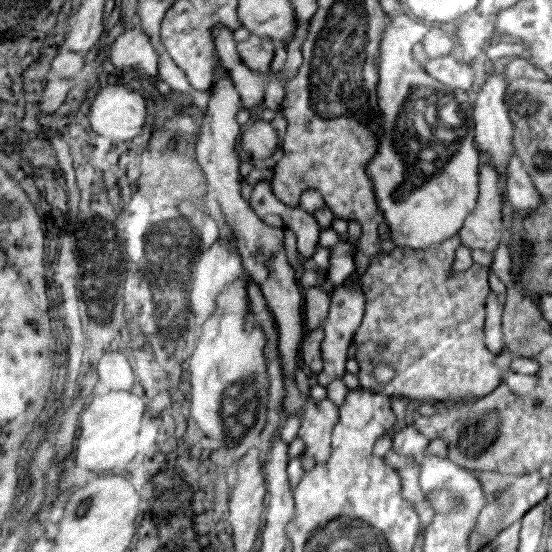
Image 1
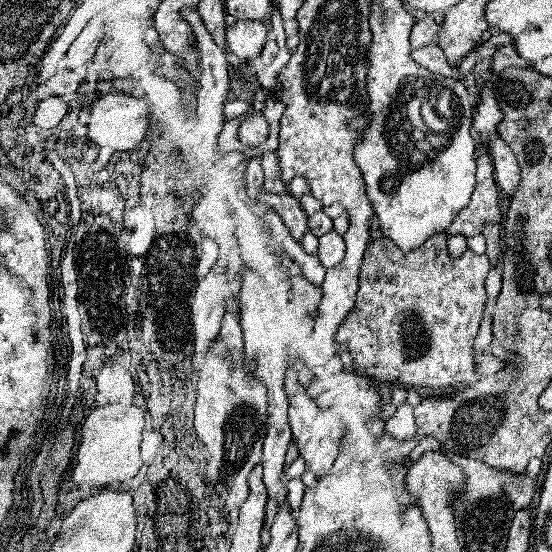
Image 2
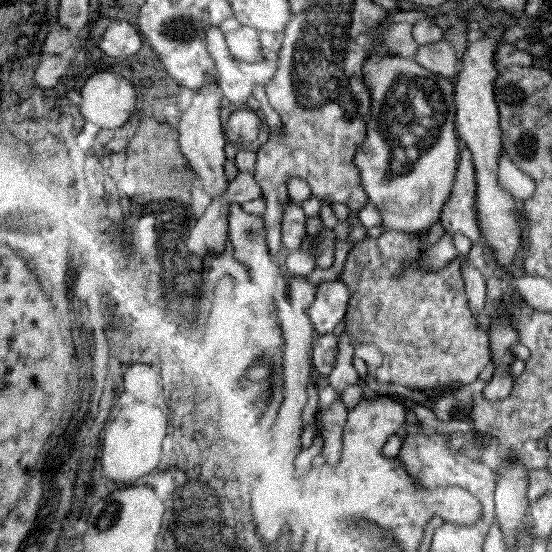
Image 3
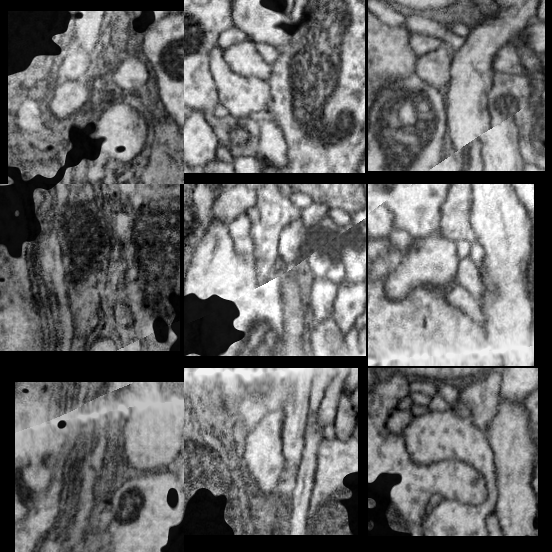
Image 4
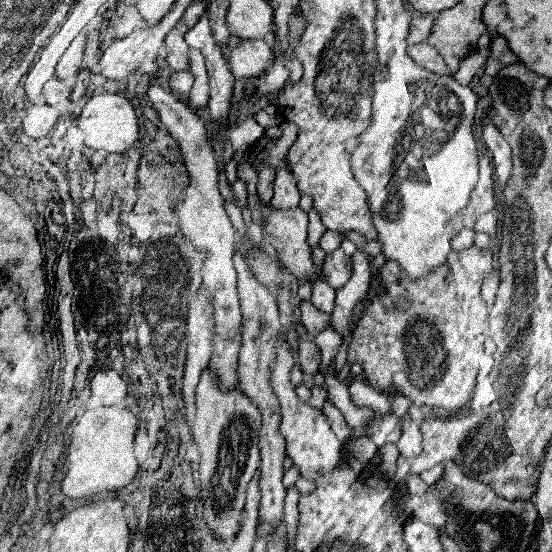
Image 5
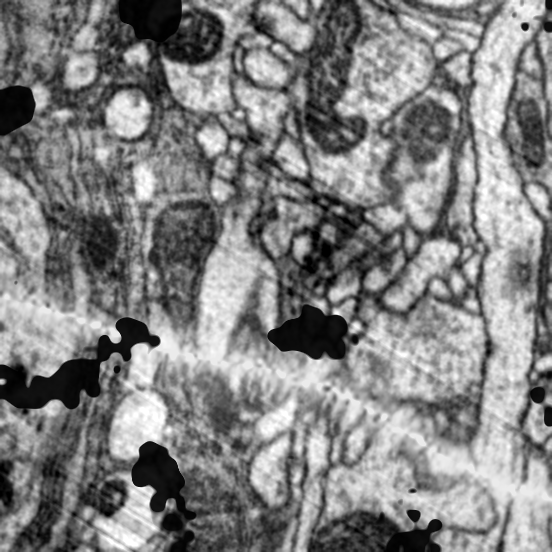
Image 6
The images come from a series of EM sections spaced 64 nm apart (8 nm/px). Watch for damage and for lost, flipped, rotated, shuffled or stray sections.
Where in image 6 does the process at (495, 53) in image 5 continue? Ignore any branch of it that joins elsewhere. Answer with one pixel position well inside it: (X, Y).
(530, 63)

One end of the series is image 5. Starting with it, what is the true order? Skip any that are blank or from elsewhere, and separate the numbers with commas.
5, 2, 1, 3, 4, 6

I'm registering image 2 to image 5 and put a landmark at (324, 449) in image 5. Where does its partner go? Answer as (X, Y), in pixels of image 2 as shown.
(326, 447)

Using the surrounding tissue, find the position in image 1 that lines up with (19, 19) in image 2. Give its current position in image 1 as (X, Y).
(13, 9)

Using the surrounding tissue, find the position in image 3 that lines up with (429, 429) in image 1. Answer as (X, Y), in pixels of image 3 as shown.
(435, 430)

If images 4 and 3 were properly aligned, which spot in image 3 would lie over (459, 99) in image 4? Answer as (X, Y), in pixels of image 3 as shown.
(468, 91)

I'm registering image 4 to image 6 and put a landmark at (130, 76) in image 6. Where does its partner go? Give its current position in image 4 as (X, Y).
(128, 97)

